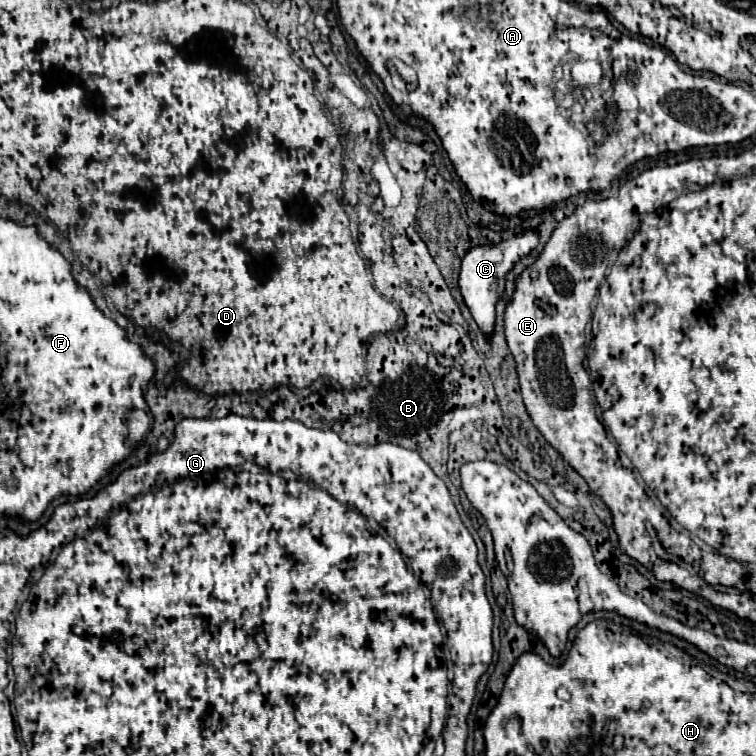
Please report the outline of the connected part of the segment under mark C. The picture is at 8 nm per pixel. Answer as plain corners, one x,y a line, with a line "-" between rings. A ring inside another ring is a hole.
528,230
526,234
522,236
516,236
512,240
504,240
496,246
478,246
478,248
472,248
464,260
462,260
462,270
460,270
460,290
462,290
462,296
464,296
464,302
466,306
470,308
476,324
480,326
480,330
486,334
486,336
492,336
494,334
494,322
496,322
496,302
498,298
504,294
504,288
506,288
506,276
508,272
514,268
514,264
528,256
534,248
538,246
538,236

